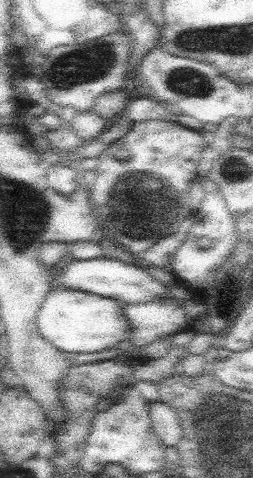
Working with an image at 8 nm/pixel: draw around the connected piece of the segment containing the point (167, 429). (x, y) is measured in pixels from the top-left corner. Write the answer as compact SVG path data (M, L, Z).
M157 399L150 404L150 418L155 433L167 446L176 446L183 435L181 420L172 405Z

